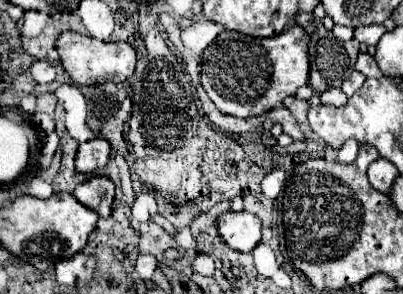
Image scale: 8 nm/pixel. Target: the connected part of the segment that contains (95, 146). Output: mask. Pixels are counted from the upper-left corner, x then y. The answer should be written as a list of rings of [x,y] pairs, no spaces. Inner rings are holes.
[[[93,138],[79,144],[79,152],[75,156],[75,168],[79,168],[79,172],[85,174],[103,168],[109,162],[109,150],[111,146],[103,138]]]

